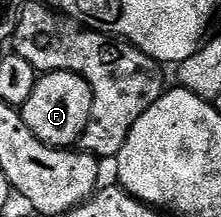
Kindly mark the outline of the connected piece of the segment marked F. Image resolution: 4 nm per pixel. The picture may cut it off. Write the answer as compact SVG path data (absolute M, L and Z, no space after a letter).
M51 71L42 74L37 80L31 97L19 108L23 121L39 141L49 147L69 149L80 140L85 132L85 126L91 117L93 104L93 90L87 85L83 77L70 71Z

